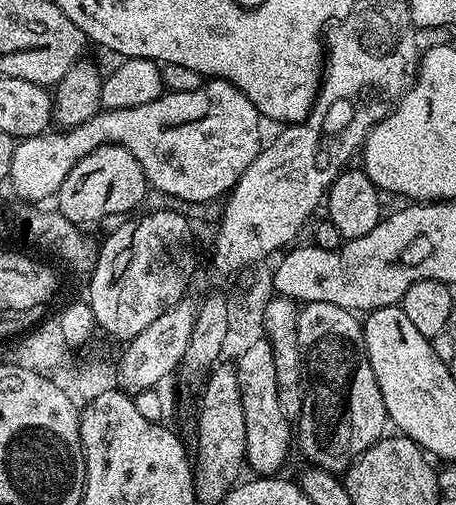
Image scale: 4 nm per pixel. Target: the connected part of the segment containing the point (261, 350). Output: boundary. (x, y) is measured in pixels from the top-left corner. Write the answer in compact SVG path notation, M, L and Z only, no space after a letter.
M266 337L254 341L254 345L247 349L240 358L234 359L237 372L237 384L241 384L241 404L245 411L245 448L247 449L246 465L255 469L259 476L275 476L287 462L287 453L293 450L293 422L281 412L281 400L277 400L277 368L273 364L273 348Z

